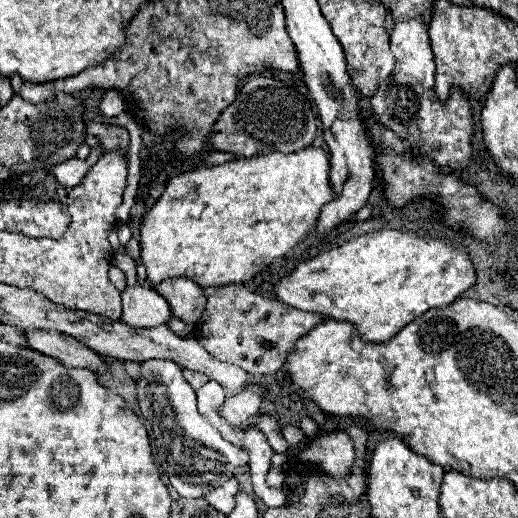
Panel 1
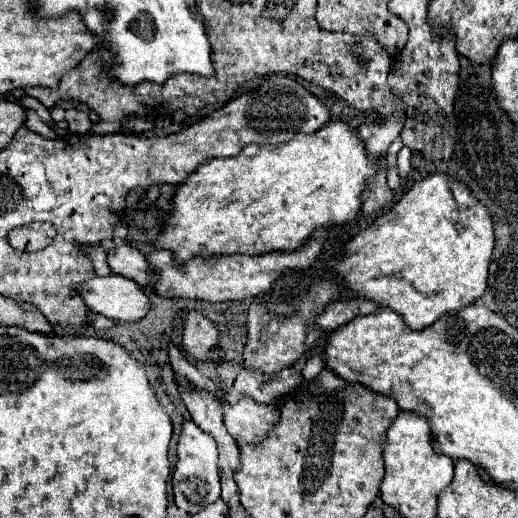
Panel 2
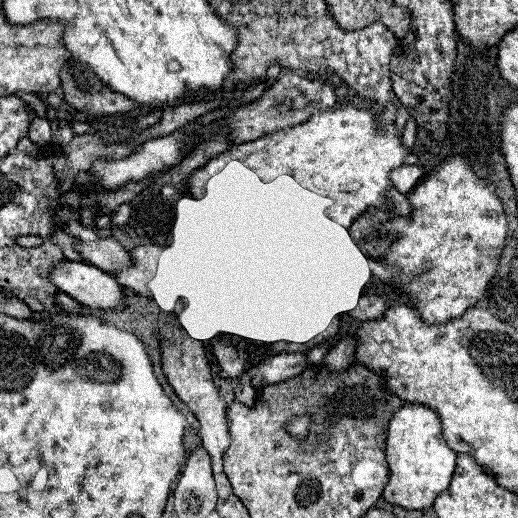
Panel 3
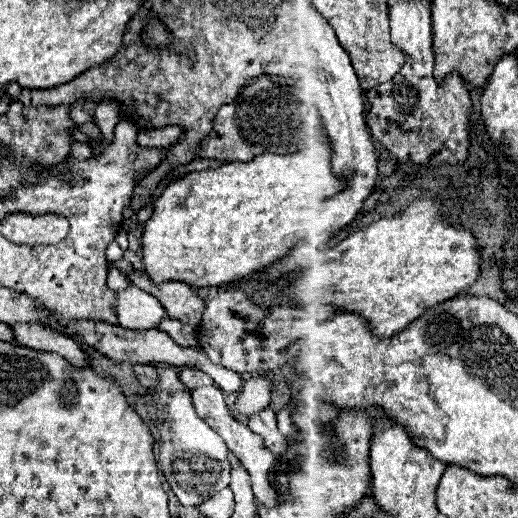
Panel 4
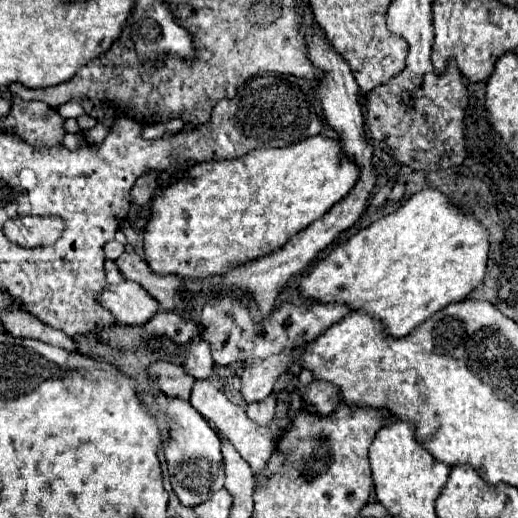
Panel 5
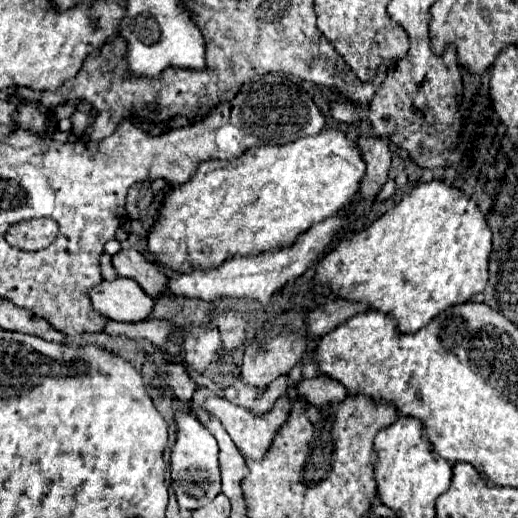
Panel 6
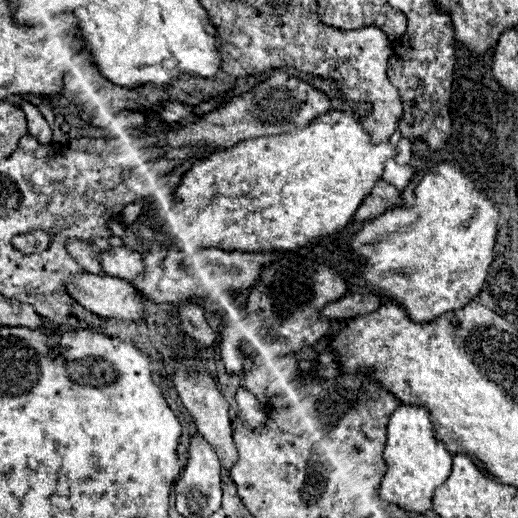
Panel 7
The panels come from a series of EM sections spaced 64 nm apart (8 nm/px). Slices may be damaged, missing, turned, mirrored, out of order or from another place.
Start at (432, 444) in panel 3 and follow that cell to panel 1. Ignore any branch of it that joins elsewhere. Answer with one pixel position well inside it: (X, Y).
(403, 488)

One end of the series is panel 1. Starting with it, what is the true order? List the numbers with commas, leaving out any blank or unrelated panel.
1, 4, 5, 6, 2, 7, 3

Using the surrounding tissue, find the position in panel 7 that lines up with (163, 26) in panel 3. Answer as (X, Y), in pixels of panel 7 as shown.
(160, 22)

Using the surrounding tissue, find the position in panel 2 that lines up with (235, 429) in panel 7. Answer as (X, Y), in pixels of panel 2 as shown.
(232, 425)

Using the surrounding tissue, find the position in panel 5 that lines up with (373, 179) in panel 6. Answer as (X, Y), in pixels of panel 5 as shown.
(373, 179)

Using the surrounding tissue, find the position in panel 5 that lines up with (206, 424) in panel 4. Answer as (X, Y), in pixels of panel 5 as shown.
(206, 420)

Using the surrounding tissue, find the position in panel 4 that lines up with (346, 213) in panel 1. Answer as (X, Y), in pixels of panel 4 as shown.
(346, 209)

